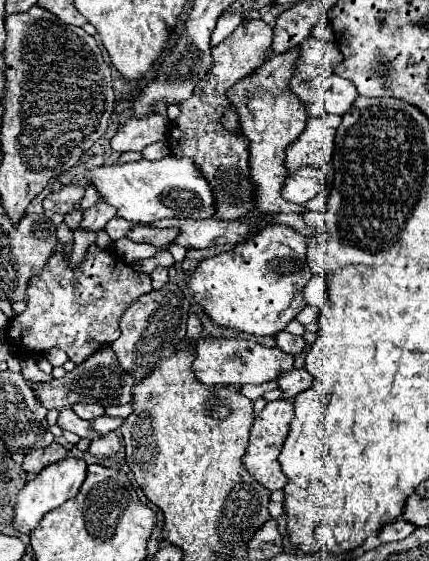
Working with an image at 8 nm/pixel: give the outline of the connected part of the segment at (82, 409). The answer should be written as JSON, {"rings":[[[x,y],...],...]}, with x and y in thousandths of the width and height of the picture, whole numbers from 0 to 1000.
{"rings":[[[182,718],[182,722],[172,722],[172,725],[168,725],[168,733],[172,733],[177,740],[186,740],[191,747],[200,747],[200,750],[214,750],[214,747],[224,747],[224,743],[238,743],[238,740],[242,740],[242,725],[228,725],[224,718],[214,718],[214,722]]]}

